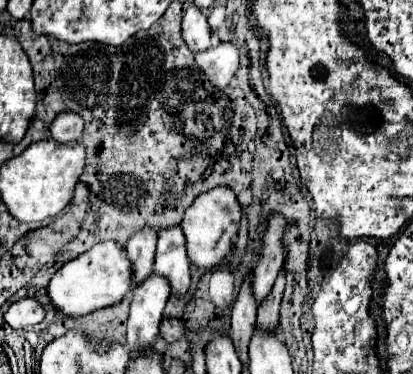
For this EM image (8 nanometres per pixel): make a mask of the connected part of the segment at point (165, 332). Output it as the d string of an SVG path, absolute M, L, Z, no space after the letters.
M162 319L160 335L168 343L174 343L174 341L178 341L178 339L182 339L186 335L186 327L184 327L184 323L180 319Z

